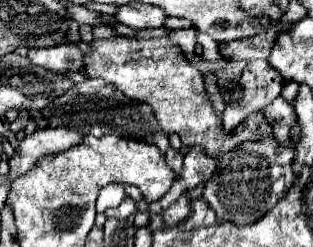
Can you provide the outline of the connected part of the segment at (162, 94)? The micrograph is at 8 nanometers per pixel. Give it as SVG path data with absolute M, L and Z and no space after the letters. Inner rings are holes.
M95 25L89 53L83 55L81 73L87 79L105 79L107 83L113 83L125 97L151 105L163 133L167 137L177 133L183 147L187 149L199 145L207 155L217 157L219 153L233 149L233 145L241 143L241 139L251 139L251 133L221 133L223 123L211 109L199 69L191 67L183 49L175 45L171 37L125 39L117 35L109 25Z

